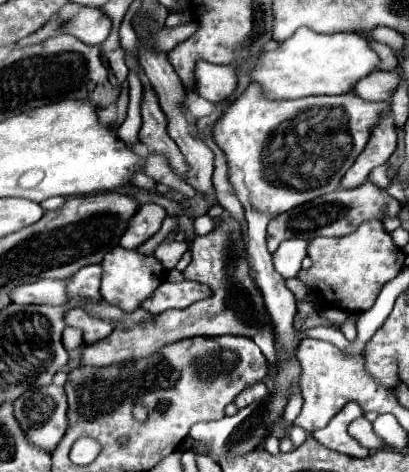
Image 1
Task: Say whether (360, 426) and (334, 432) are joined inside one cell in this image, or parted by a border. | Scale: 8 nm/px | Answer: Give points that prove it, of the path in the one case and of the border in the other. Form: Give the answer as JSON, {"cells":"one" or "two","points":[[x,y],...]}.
{"cells":"two","points":[[363,415],[359,418],[356,418],[349,425],[348,434],[350,434],[352,438],[355,438],[364,448],[369,449],[370,452]]}

